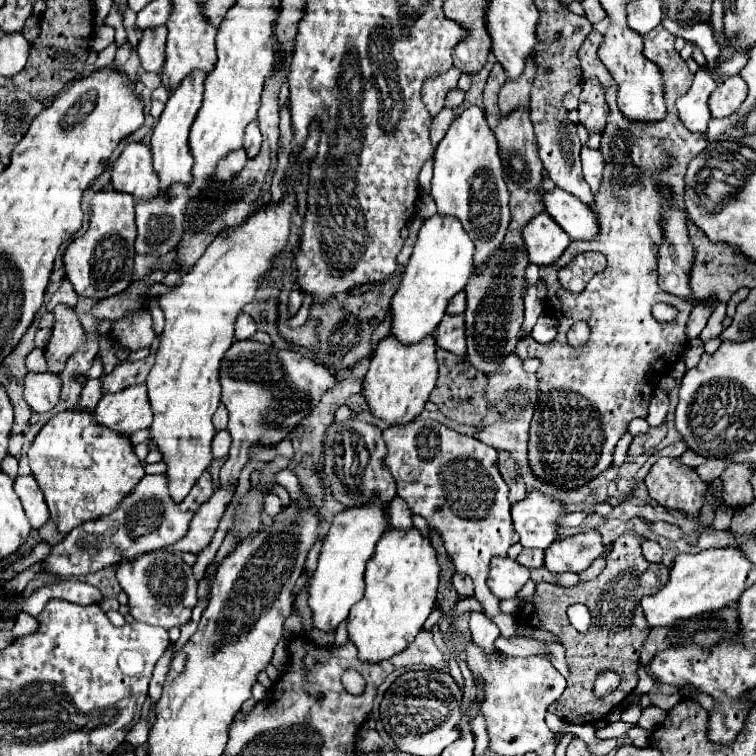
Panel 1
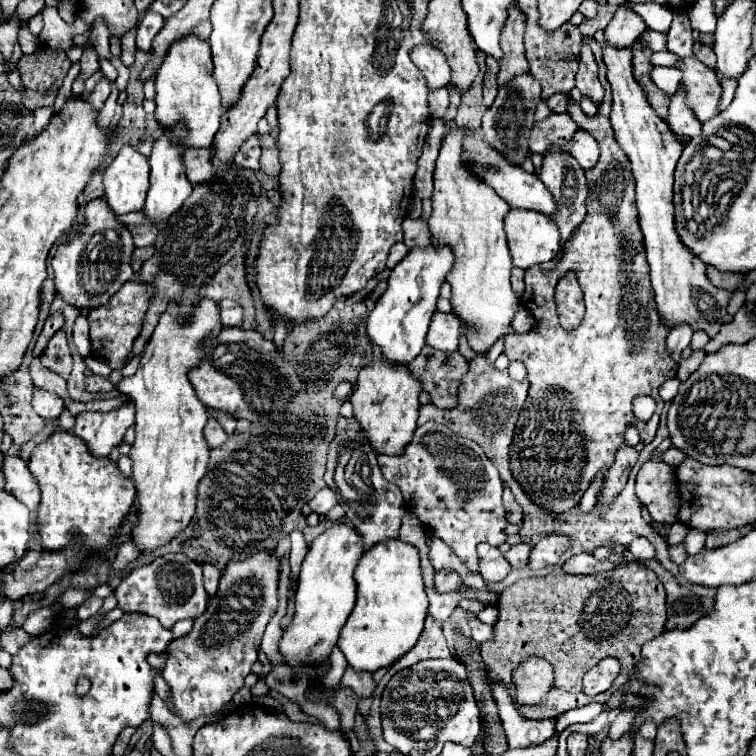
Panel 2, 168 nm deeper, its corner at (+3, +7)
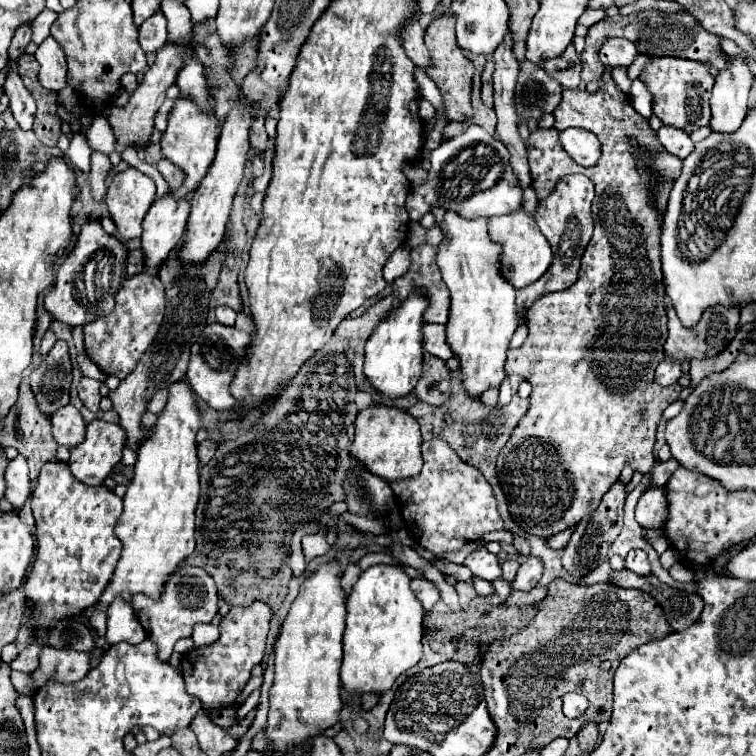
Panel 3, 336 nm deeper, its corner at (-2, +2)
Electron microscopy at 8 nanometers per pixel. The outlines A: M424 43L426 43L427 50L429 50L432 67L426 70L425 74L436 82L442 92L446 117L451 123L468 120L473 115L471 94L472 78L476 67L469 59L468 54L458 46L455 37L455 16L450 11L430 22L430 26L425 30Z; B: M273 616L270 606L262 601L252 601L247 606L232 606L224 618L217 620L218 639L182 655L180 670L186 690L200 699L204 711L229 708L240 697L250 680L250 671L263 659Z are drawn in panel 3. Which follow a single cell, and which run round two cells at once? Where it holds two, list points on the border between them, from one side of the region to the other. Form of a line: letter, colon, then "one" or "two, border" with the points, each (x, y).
A: one
B: one

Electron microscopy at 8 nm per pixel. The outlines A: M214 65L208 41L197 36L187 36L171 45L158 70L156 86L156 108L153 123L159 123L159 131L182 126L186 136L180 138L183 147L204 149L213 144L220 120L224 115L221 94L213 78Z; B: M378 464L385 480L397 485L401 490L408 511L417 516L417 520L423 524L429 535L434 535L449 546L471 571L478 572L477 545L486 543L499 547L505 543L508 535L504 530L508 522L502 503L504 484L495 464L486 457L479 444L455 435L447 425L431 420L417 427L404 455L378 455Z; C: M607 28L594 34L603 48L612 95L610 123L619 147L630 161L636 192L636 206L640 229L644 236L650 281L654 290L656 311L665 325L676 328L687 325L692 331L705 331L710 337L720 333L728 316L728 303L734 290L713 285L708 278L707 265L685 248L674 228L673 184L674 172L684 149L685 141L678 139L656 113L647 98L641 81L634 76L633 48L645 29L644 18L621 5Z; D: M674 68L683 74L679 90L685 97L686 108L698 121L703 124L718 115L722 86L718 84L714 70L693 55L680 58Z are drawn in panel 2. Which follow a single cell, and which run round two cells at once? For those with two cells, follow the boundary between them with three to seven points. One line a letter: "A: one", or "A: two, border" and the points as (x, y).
A: one
B: one
C: two, border (604, 31), (604, 40), (611, 47), (630, 47), (632, 49)
D: one

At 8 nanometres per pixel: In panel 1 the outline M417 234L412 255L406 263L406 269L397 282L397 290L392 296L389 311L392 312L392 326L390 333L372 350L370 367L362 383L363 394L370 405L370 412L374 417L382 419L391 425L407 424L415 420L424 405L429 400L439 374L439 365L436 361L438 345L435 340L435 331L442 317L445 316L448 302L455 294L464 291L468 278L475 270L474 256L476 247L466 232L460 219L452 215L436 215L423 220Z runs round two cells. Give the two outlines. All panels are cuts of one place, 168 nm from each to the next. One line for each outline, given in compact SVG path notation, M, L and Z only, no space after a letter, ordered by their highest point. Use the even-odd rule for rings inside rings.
M436 213L423 221L412 255L399 277L398 281L402 282L397 282L389 308L393 315L390 333L404 344L418 343L426 336L435 334L445 316L448 302L452 296L464 291L468 278L475 270L476 247L459 218Z
M388 333L372 350L370 367L362 383L363 394L374 417L391 425L407 424L415 420L429 400L439 374L436 361L438 351L435 334L426 336L421 342L404 344L394 334Z

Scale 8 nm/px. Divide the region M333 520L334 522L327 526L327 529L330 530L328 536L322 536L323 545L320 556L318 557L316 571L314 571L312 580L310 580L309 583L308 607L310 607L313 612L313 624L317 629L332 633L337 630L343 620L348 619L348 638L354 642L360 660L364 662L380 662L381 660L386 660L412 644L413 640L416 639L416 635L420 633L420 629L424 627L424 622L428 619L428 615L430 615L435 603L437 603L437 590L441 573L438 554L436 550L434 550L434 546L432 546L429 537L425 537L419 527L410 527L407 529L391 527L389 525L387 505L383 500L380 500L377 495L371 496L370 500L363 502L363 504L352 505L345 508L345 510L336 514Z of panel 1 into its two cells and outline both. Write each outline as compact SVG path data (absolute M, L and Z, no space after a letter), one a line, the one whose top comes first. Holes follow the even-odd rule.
M377 495L371 496L370 500L363 502L363 504L345 508L345 510L336 514L333 520L334 522L327 526L327 529L330 530L328 536L322 536L323 545L318 557L316 571L314 571L309 583L308 592L308 607L313 612L313 624L315 628L327 633L336 631L339 624L348 618L350 609L362 598L365 592L366 563L372 558L380 537L390 527L387 505Z
M389 527L366 563L365 592L348 616L348 638L364 662L380 662L408 648L437 603L441 566L429 537L419 527Z

